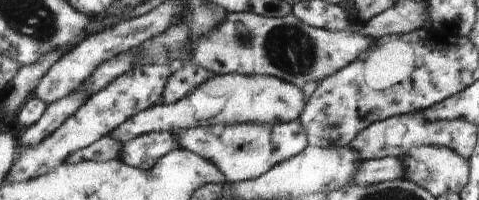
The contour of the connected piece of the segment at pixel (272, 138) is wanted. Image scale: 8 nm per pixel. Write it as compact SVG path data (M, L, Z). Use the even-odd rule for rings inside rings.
M300 119L279 124L214 124L176 132L180 147L201 155L215 164L228 183L260 178L268 170L300 154L306 147L306 135Z

